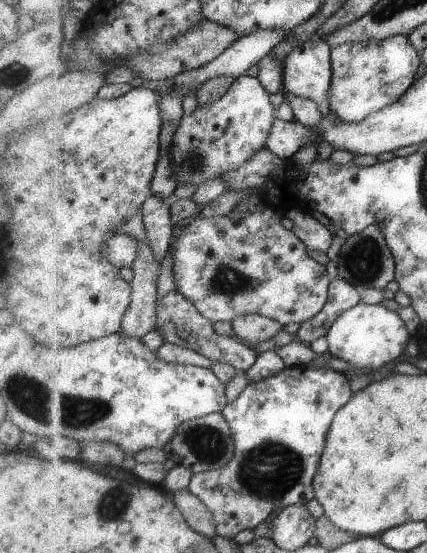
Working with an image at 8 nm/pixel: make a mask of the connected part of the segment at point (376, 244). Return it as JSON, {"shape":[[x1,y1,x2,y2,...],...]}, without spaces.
{"shape":[[372,224,362,234,349,236,342,246,338,261,339,276,353,283,356,287,369,287,379,290,386,289,397,279,397,261,390,244,387,242,386,231,380,224]]}

